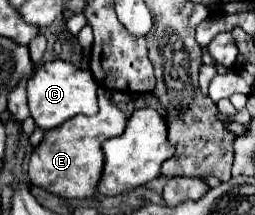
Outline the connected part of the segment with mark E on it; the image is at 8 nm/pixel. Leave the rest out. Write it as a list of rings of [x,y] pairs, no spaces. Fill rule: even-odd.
[[[109,93],[98,96],[98,103],[99,111],[95,116],[73,116],[65,124],[45,132],[39,146],[33,148],[29,160],[27,174],[33,186],[61,198],[91,198],[95,194],[95,184],[99,182],[99,172],[103,170],[103,152],[99,152],[99,144],[123,132],[127,122],[127,114],[113,104]]]

